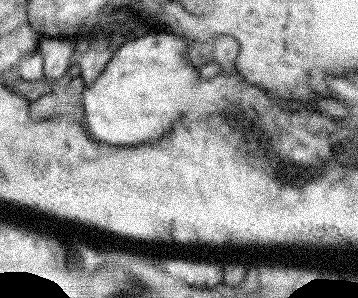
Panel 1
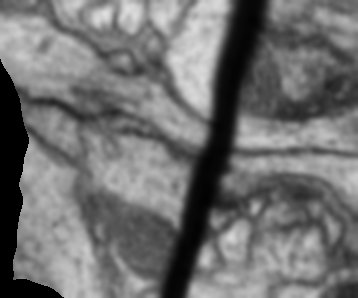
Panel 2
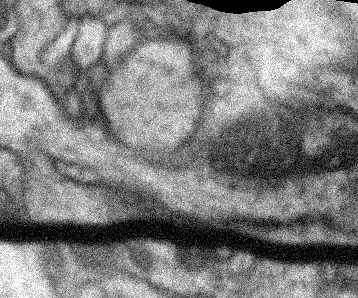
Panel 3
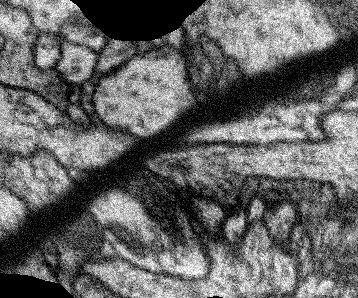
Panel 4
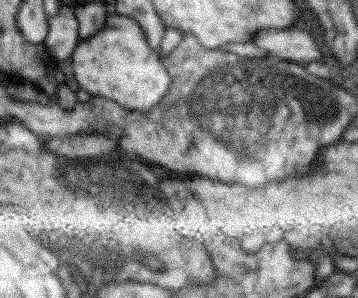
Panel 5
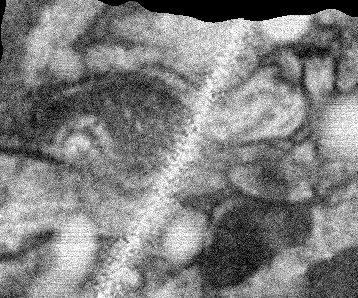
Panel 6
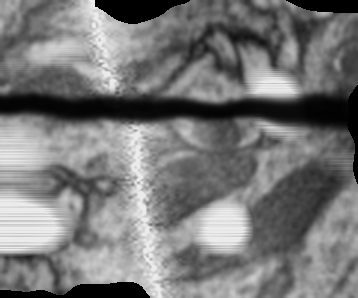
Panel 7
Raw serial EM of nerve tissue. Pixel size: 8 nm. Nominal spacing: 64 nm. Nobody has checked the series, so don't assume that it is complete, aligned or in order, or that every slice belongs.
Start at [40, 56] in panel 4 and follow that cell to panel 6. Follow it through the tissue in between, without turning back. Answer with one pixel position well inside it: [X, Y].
[350, 70]

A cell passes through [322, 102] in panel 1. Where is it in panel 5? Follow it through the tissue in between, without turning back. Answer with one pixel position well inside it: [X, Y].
[247, 50]

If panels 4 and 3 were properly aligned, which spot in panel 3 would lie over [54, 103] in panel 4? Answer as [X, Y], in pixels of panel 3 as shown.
[58, 95]

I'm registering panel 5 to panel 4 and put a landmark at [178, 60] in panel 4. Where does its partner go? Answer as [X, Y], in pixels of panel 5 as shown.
[145, 27]

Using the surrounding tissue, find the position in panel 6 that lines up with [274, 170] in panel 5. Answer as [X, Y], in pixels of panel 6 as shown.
[106, 183]

